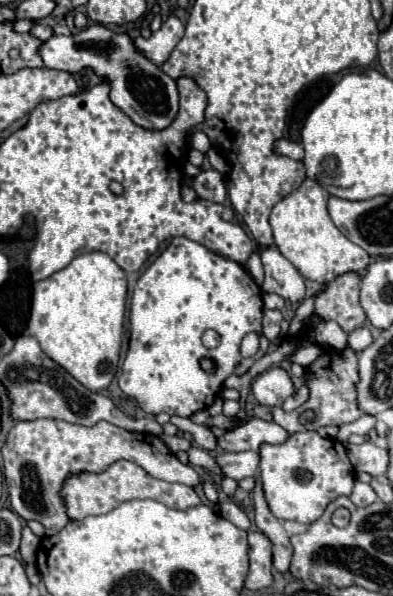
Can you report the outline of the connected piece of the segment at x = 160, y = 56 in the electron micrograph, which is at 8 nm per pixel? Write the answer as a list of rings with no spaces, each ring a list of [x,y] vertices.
[[[169,16],[157,32],[153,32],[149,38],[135,38],[135,44],[149,60],[153,60],[155,64],[163,64],[177,46],[177,42],[183,38],[183,32],[183,22],[175,16]]]

